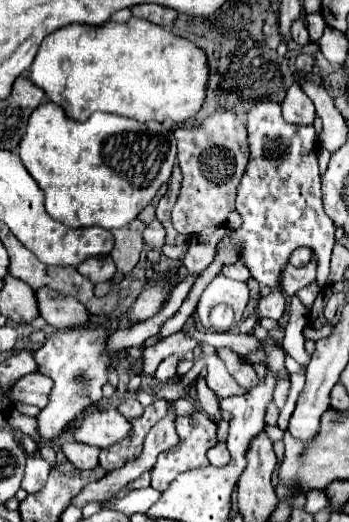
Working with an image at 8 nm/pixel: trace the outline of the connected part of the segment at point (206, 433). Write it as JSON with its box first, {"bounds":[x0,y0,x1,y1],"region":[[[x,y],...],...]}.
{"bounds":[150,411,218,493],"region":[[[196,411],[192,417],[178,417],[176,419],[176,429],[178,429],[178,435],[180,435],[180,443],[176,447],[172,447],[170,451],[160,453],[158,461],[156,461],[154,469],[152,469],[152,479],[164,481],[164,483],[150,483],[150,487],[154,487],[160,493],[180,473],[188,471],[188,469],[194,469],[194,467],[206,467],[210,463],[208,457],[206,457],[206,451],[218,443],[218,439],[216,439],[216,429],[218,427],[216,427],[216,423],[204,411]]]}

